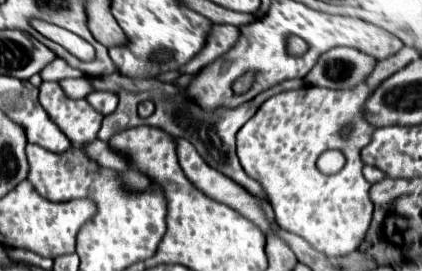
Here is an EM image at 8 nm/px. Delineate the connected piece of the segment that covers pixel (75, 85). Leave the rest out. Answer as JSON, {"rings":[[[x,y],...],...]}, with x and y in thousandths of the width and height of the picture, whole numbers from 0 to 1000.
{"rings":[[[187,284],[187,292],[149,292],[140,299],[140,314],[149,321],[149,336],[159,351],[168,351],[173,365],[192,365],[206,358],[220,336],[220,314],[211,299],[211,284]]]}

